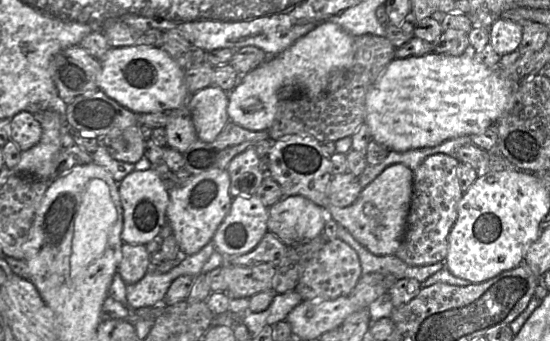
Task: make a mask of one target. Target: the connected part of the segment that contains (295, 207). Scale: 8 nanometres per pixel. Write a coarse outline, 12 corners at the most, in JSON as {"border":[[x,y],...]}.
{"border":[[304,196],[268,208],[268,231],[297,246],[323,234],[330,213]]}

